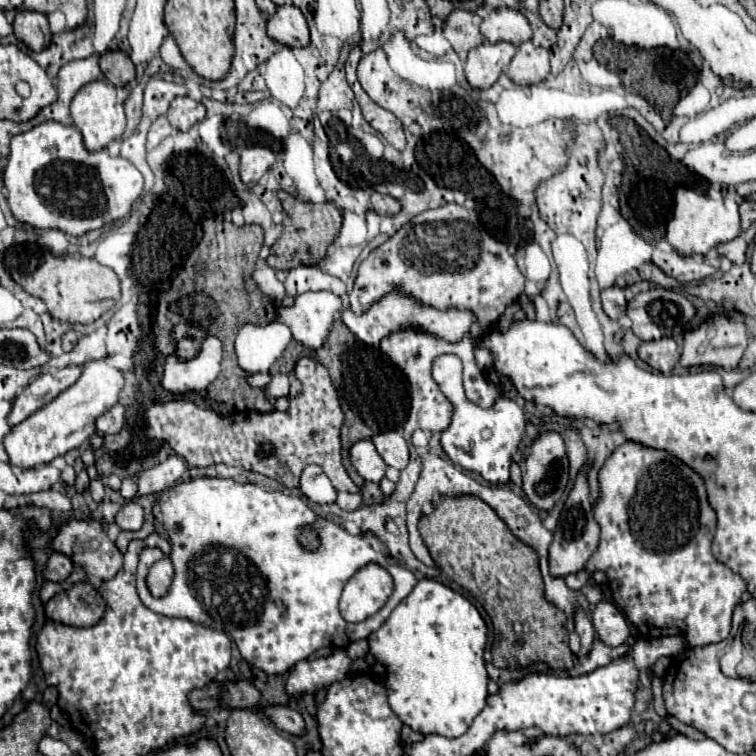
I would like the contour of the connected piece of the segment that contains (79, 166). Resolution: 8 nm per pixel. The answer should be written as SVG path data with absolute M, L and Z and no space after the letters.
M57 121L41 123L11 139L3 183L9 209L19 223L27 223L35 229L59 229L75 237L129 215L143 191L143 175L133 163L123 157L111 157L107 149L97 153L87 151L79 129Z

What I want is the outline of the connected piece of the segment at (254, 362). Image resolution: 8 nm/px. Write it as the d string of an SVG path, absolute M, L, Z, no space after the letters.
M279 321L267 325L243 325L235 339L239 365L247 373L265 373L291 343L291 331Z

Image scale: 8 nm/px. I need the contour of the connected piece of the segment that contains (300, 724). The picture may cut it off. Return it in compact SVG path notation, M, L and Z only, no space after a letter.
M267 705L263 709L263 715L279 731L289 731L293 735L305 735L305 731L307 731L301 713L289 709L289 707L281 707L281 705L279 707L271 707L271 705Z

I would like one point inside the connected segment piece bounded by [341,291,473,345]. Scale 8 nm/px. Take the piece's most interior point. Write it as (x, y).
(395, 311)

